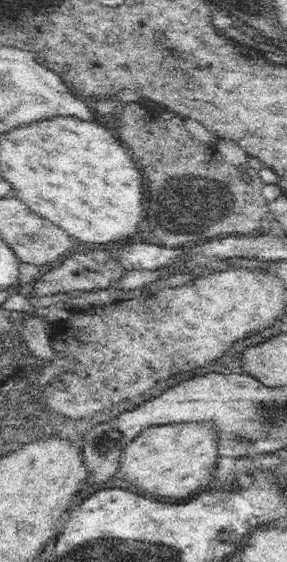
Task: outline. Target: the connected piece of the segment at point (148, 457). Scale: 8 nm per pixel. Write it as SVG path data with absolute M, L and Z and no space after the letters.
M214 421L159 424L145 428L129 443L121 458L120 475L132 485L156 493L166 500L178 500L204 489L218 477L219 447L222 429Z

